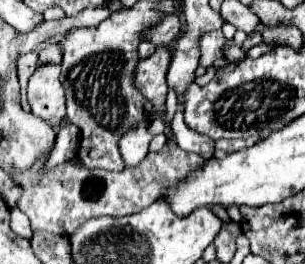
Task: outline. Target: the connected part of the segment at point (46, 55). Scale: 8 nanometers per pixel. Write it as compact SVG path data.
M47 43L41 51L39 51L39 59L35 67L47 65L47 63L59 63L61 61L61 47L57 43Z

